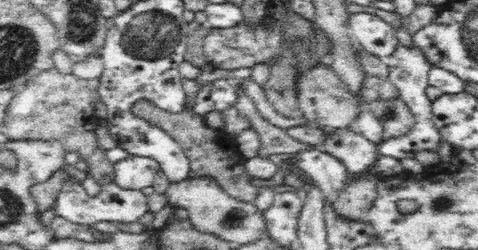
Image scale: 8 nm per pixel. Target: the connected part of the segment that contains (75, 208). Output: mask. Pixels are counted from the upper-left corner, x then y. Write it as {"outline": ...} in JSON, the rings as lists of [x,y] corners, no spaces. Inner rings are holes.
{"outline":[[[63,173],[64,181],[61,185],[61,192],[56,198],[55,213],[57,216],[65,218],[77,224],[93,226],[96,222],[117,222],[117,223],[133,223],[147,212],[146,195],[139,190],[129,190],[121,188],[115,181],[102,183],[99,191],[90,195],[89,191],[83,187],[82,183],[77,183],[75,180]]]}

